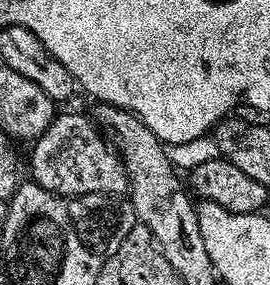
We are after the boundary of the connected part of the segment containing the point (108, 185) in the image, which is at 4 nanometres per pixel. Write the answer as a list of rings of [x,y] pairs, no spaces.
[[[69,111],[66,115],[54,114],[51,125],[47,125],[38,139],[32,140],[33,152],[29,155],[32,182],[56,195],[124,196],[129,189],[129,174],[121,163],[121,157],[96,122],[85,115],[77,111]]]

